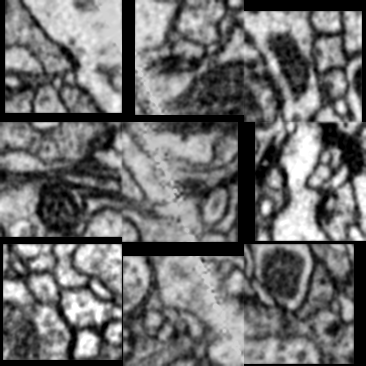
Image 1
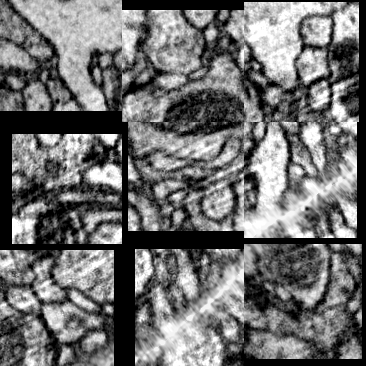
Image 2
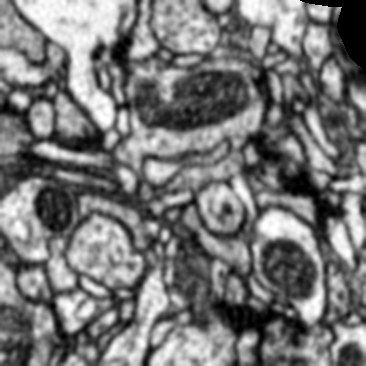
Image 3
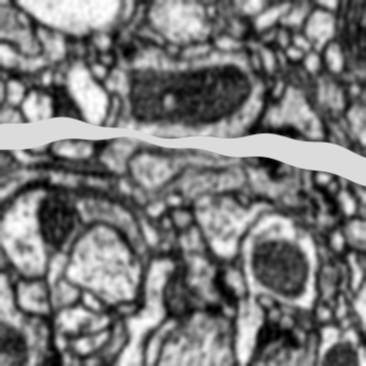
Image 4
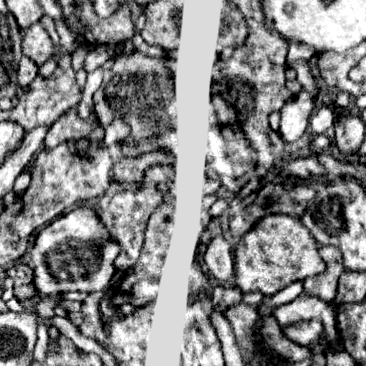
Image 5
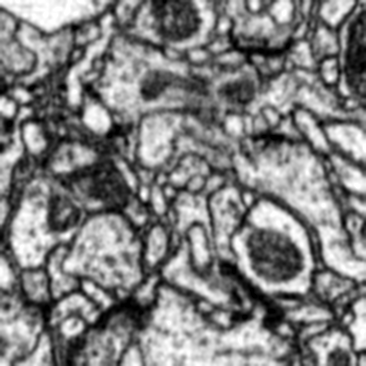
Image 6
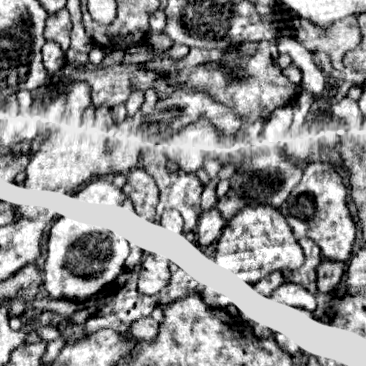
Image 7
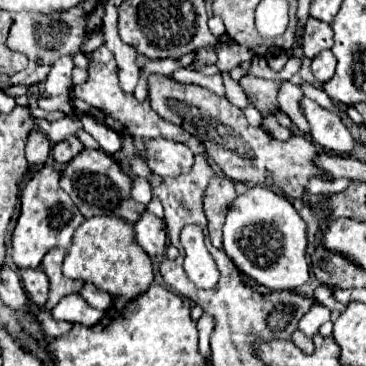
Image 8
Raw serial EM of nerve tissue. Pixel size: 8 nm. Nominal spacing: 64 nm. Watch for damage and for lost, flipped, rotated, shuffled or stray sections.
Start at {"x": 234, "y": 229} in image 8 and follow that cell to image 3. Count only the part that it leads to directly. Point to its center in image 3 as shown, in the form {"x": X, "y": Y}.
{"x": 287, "y": 257}

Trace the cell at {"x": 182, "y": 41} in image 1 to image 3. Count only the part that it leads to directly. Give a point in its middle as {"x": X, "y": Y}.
{"x": 191, "y": 61}

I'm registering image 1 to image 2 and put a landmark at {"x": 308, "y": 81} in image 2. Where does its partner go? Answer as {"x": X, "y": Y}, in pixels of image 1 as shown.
{"x": 321, "y": 70}

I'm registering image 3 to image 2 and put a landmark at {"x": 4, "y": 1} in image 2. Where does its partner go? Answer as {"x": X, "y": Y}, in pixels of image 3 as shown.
{"x": 16, "y": 8}

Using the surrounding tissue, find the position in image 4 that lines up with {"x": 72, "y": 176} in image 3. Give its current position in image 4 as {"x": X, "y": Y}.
{"x": 71, "y": 184}

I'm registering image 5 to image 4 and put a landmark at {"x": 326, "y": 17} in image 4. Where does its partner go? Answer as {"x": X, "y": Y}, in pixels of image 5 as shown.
{"x": 27, "y": 34}

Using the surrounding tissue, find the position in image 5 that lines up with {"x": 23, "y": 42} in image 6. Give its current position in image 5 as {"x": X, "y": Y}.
{"x": 365, "y": 55}

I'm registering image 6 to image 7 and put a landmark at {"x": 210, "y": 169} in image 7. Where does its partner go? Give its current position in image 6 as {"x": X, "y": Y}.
{"x": 159, "y": 177}

